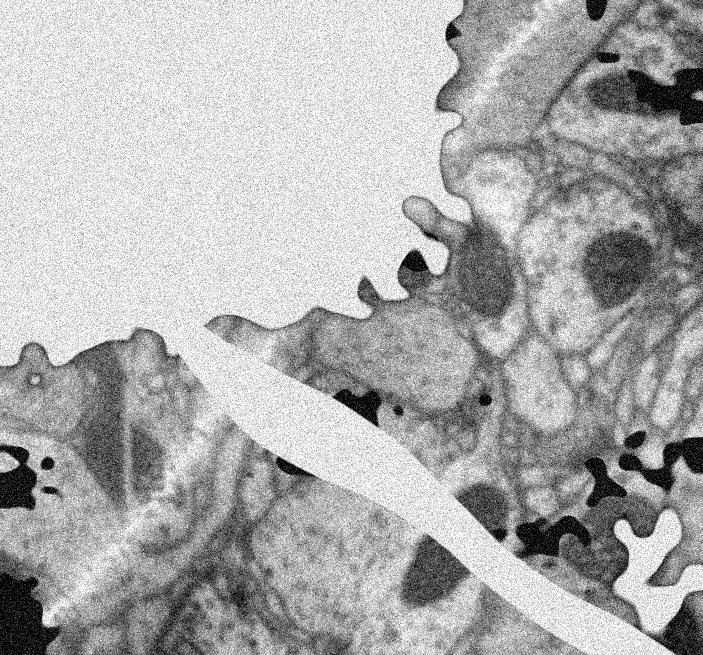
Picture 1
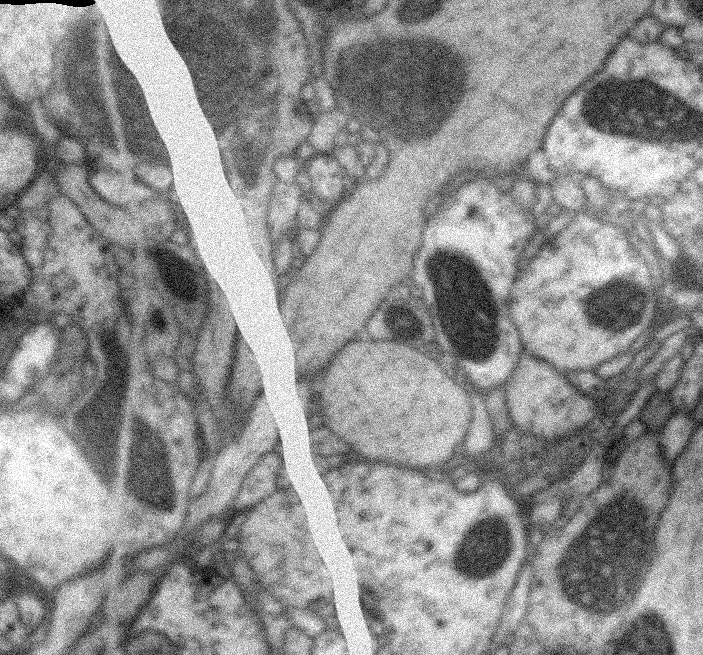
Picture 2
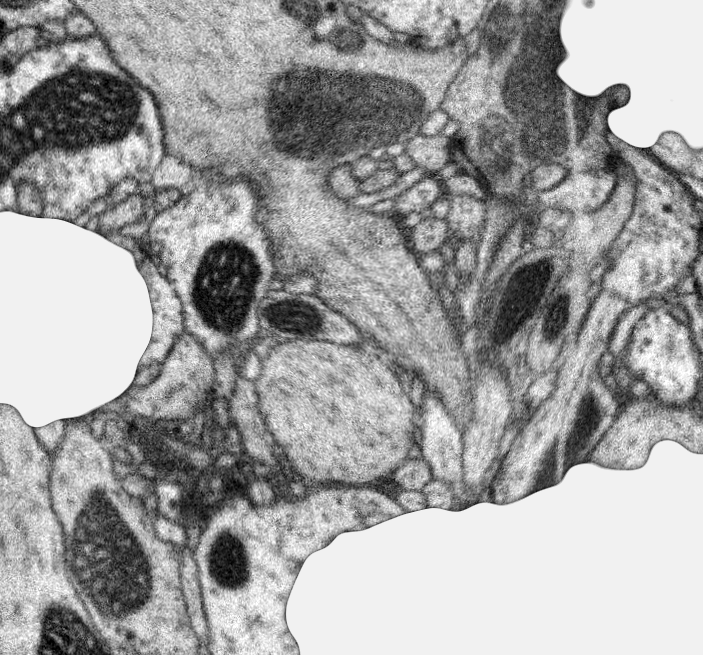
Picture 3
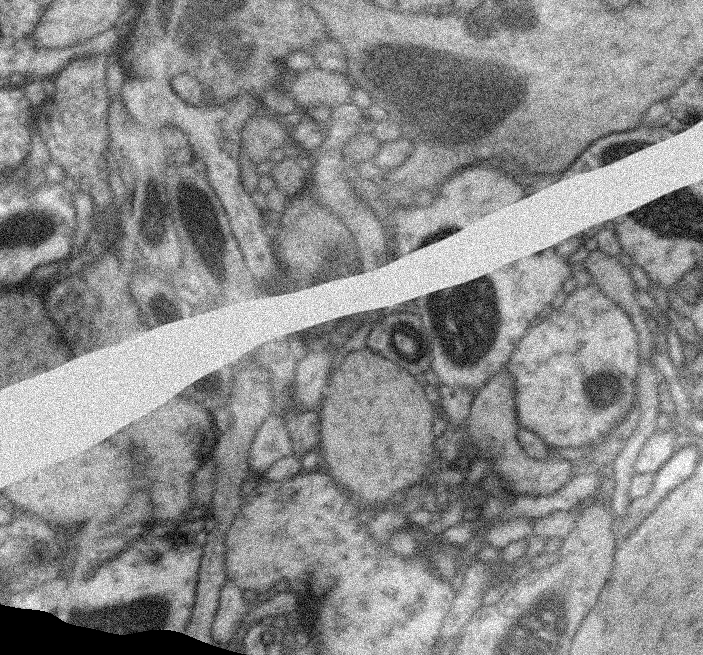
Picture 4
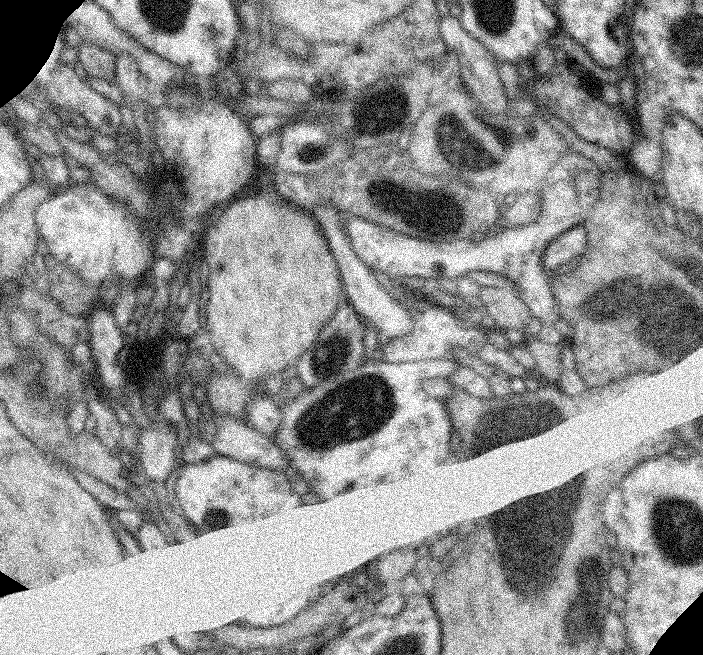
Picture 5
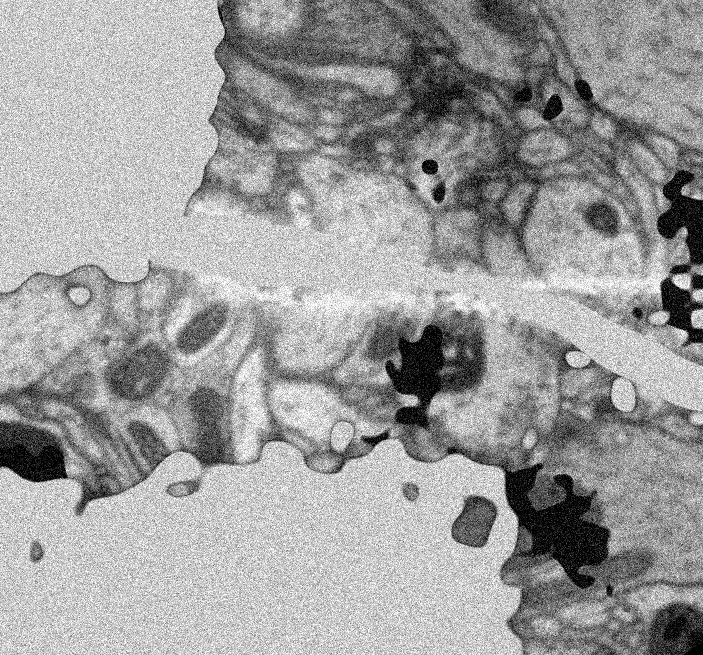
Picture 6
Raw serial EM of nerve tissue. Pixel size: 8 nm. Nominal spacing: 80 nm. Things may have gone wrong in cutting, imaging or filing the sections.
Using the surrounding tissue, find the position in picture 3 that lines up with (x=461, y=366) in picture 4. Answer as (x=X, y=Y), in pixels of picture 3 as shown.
(x=221, y=321)

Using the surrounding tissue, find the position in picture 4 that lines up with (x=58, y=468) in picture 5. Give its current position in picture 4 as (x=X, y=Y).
(x=617, y=558)

